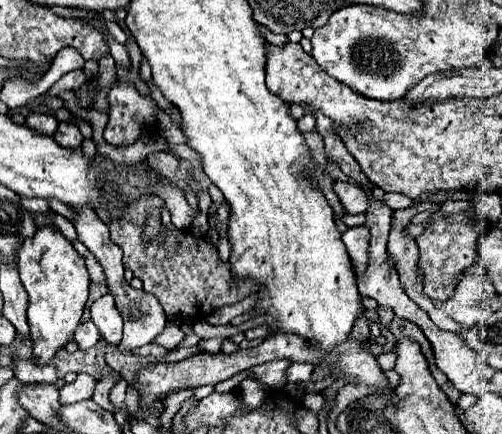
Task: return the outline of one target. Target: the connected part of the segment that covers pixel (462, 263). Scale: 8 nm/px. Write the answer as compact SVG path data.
M443 217L429 221L427 229L417 237L419 245L419 267L425 275L423 293L431 299L449 299L455 291L457 277L477 259L477 231L479 223L447 223Z

